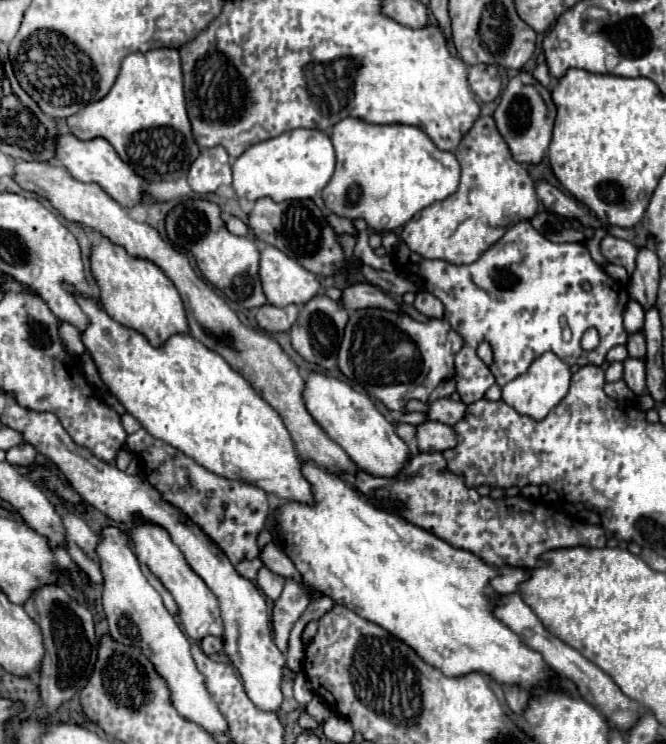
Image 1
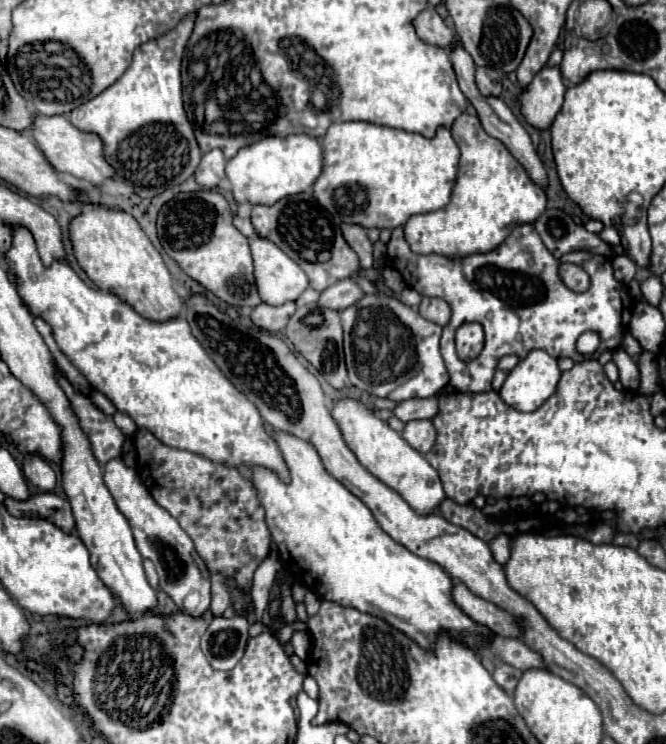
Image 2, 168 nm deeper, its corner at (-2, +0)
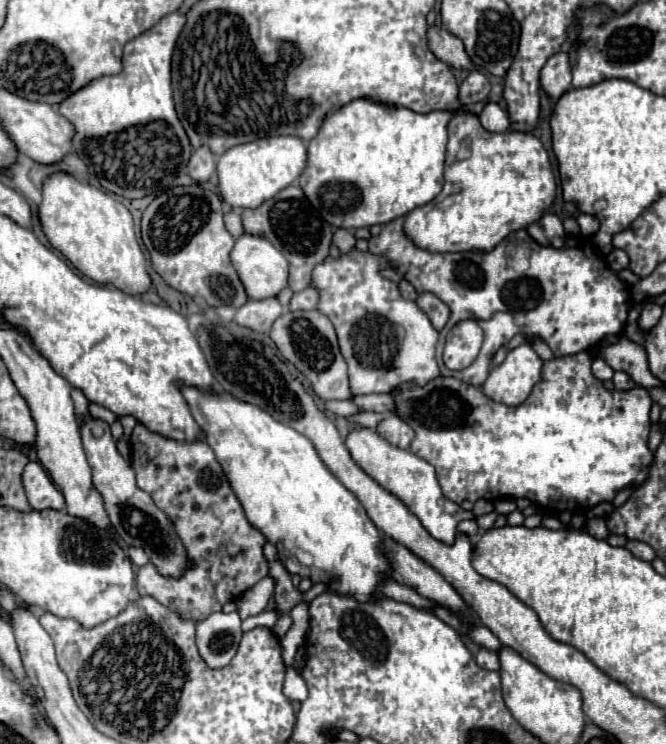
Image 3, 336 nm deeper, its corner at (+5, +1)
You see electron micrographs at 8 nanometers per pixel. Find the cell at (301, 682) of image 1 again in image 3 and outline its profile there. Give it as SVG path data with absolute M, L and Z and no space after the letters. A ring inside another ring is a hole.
M287 667L285 671L285 683L283 683L283 695L291 701L305 701L307 699L307 685L305 679L299 675L297 669Z

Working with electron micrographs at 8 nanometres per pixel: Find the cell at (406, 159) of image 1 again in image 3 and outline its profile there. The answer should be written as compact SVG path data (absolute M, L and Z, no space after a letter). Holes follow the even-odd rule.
M359 97L329 115L317 137L307 147L307 165L299 177L299 185L309 203L331 223L333 227L359 229L371 225L383 225L397 217L407 215L415 207L433 201L443 187L443 165L447 147L447 123L453 111L415 113L407 107L379 103L367 97Z

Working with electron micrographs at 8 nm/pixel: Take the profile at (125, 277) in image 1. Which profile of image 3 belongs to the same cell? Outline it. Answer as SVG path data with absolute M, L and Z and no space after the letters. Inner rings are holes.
M65 171L47 175L41 195L41 229L49 243L61 251L75 265L75 269L97 283L115 285L129 295L145 293L151 287L151 279L145 269L145 257L135 239L133 217L123 203L115 201L99 187L77 181Z

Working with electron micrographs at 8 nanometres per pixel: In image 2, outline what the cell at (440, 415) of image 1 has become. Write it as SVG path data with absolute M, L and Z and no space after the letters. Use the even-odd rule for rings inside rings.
M410 398L404 400L396 406L394 416L400 418L402 422L410 422L410 420L434 420L434 416L438 416L438 398Z

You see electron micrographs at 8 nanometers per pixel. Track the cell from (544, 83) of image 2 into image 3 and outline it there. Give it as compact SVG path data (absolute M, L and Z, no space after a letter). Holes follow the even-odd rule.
M557 53L553 55L543 71L541 71L541 87L547 91L549 97L559 99L571 85L571 65L569 65L569 53Z

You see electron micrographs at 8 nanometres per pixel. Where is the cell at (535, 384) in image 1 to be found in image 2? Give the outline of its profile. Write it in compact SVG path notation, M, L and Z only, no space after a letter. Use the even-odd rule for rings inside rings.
M532 350L508 372L500 398L520 412L534 412L554 394L560 378L558 360L546 350Z

